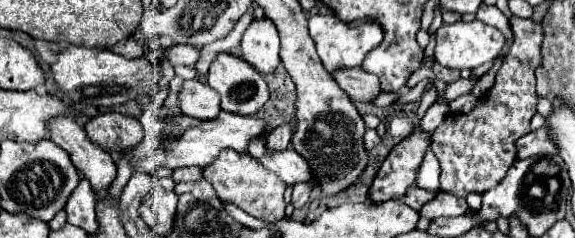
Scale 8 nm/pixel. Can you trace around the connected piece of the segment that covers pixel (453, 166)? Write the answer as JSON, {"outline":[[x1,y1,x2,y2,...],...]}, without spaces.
{"outline":[[513,16,511,28,515,40,495,74,493,88,479,98,471,112,447,114,443,124,431,134,431,150,441,164,443,192,467,196,471,192,483,194,497,186,505,178,509,166,517,160,517,138,531,132,529,122,537,112,539,102,535,94,535,68,541,64,543,26,539,22]]}

